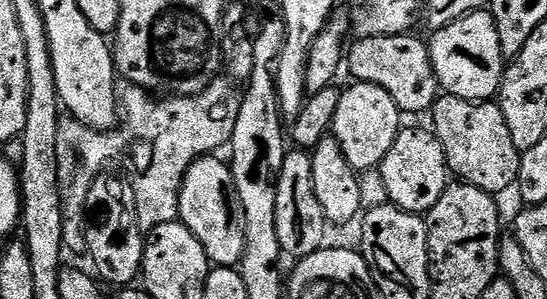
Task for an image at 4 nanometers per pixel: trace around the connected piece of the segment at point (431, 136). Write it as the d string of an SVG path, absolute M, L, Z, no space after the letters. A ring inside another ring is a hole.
M401 127L394 138L394 146L379 166L382 182L386 182L386 194L397 208L417 214L427 214L442 198L450 183L446 154L435 131L424 128Z

